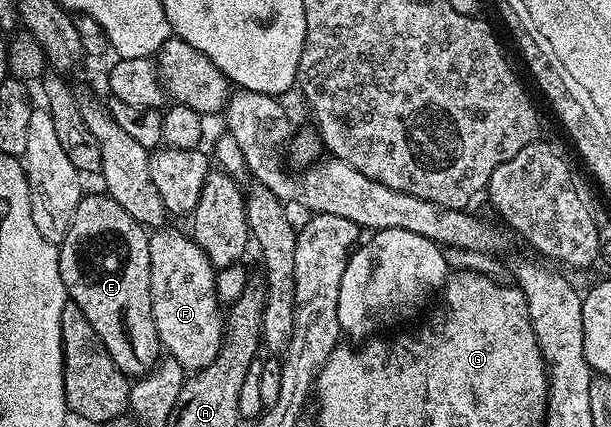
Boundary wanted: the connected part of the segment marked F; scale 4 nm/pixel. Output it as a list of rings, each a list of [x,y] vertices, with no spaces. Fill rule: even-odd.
[[[171,225],[155,230],[150,237],[150,288],[152,289],[152,317],[156,321],[156,333],[161,350],[175,359],[190,373],[197,373],[216,357],[222,348],[224,334],[224,307],[220,302],[216,268],[200,245],[189,234],[177,231]]]

